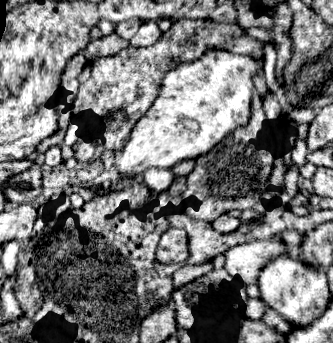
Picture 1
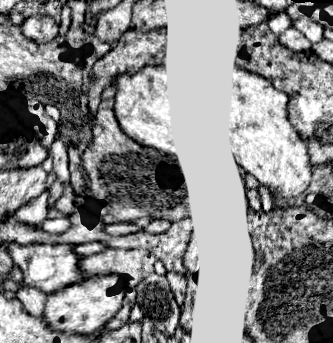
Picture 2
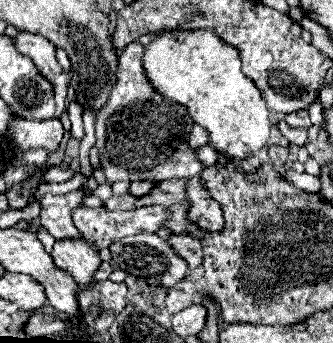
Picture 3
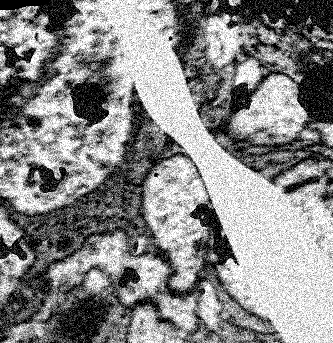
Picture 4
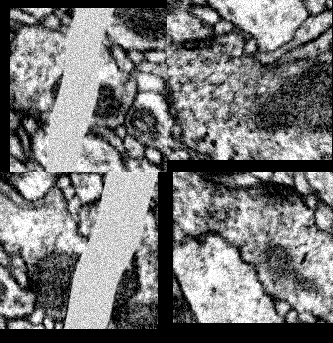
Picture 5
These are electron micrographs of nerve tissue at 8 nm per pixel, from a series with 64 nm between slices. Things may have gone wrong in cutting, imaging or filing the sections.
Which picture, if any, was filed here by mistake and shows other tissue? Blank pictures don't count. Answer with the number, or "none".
4

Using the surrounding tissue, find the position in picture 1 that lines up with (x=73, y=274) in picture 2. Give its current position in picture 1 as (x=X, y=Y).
(x=302, y=264)

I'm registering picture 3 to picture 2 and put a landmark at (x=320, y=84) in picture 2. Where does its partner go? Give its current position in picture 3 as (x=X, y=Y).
(x=271, y=34)

